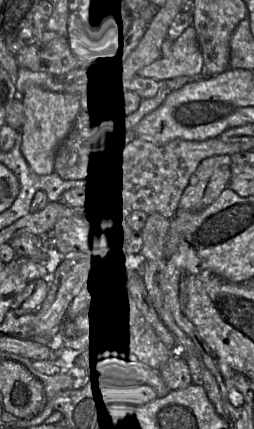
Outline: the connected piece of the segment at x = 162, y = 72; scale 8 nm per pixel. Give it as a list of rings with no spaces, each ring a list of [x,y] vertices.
[[[188,26],[172,41],[169,56],[160,56],[146,65],[138,77],[164,80],[181,76],[197,76],[202,73],[202,63],[195,29],[193,26]]]

